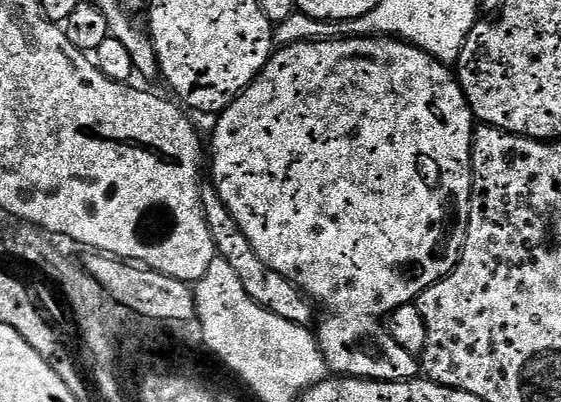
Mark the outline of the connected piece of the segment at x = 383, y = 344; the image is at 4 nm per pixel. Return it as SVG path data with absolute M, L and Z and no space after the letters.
M340 37L337 39L323 39L320 41L311 41L309 39L298 39L295 45L286 45L277 50L271 56L269 63L265 69L258 74L250 86L242 92L238 98L229 105L224 112L217 118L218 126L214 129L214 181L213 188L217 189L220 199L228 207L228 211L232 215L232 219L236 219L236 223L240 223L240 227L244 231L244 235L248 235L248 243L252 243L252 251L256 251L256 255L260 255L260 259L264 259L264 263L268 263L268 267L272 267L272 271L280 271L280 275L284 275L296 286L301 289L307 297L313 299L319 306L327 305L334 314L323 323L319 324L316 329L316 336L319 345L322 346L322 354L326 356L327 368L336 375L348 377L365 377L368 381L411 381L415 380L422 371L419 358L404 348L400 347L390 335L389 328L382 320L394 310L400 308L401 305L409 305L417 302L428 287L432 287L442 278L447 277L452 270L458 266L458 261L462 257L462 247L466 243L466 233L470 230L470 200L474 194L474 167L472 158L474 155L474 130L476 128L476 118L474 112L470 109L470 104L466 101L466 96L462 90L462 84L457 76L452 72L449 64L437 61L432 55L428 55L423 49L416 45L409 45L408 42L401 39L391 39L389 37Z

